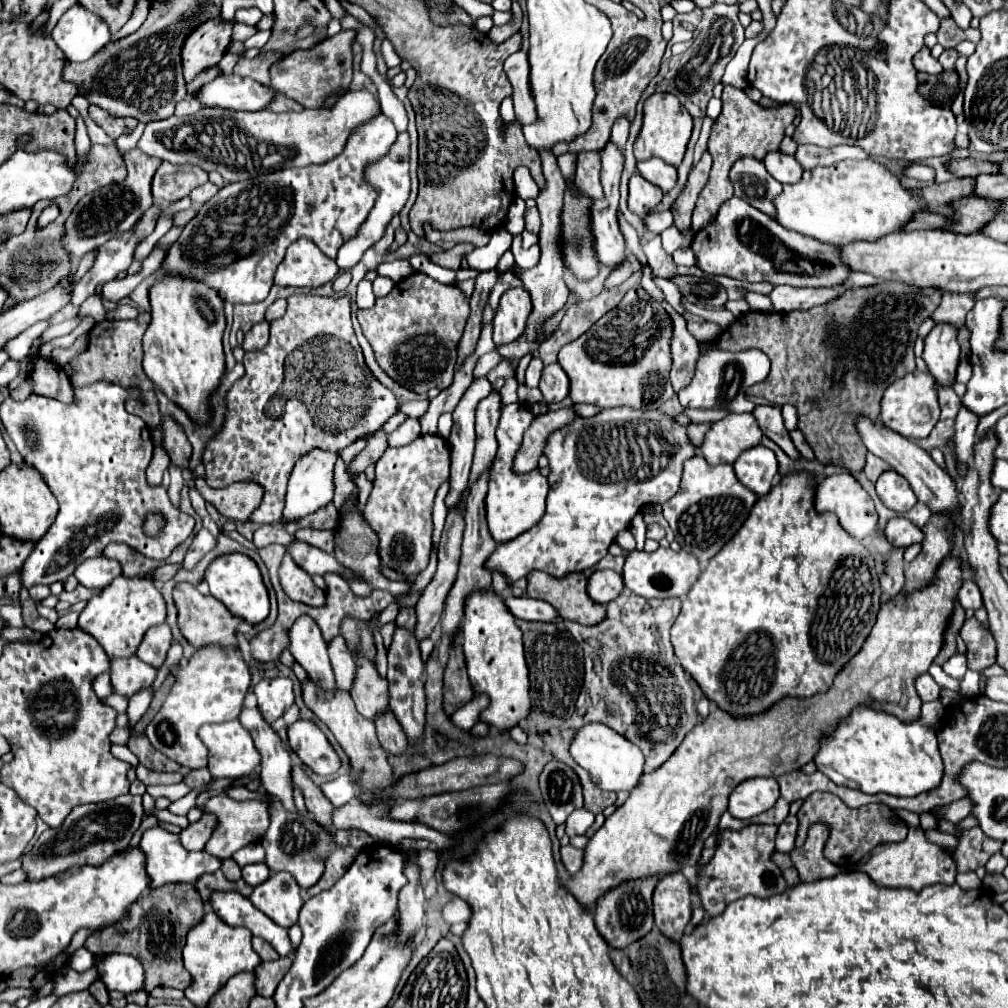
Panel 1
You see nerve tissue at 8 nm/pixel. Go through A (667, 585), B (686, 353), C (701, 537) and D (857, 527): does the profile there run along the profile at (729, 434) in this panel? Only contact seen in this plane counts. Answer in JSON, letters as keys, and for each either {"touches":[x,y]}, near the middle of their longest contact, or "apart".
{"A":"apart","B":"apart","C":{"touches":[713,465]},"D":"apart"}

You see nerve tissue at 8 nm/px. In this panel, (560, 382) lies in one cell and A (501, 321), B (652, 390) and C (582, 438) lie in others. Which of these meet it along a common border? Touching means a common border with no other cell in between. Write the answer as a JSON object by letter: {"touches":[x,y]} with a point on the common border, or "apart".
{"A":"apart","B":{"touches":[567,376]},"C":"apart"}

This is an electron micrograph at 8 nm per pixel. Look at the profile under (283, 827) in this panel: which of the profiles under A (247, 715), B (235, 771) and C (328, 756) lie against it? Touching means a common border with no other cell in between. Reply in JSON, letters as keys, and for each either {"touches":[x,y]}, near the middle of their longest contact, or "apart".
{"A":{"touches":[283,806]},"B":"apart","C":"apart"}

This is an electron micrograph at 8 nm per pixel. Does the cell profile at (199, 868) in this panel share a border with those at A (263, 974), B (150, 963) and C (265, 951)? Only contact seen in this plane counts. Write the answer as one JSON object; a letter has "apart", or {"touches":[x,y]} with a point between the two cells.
{"A":"apart","B":{"touches":[172,883]},"C":"apart"}

